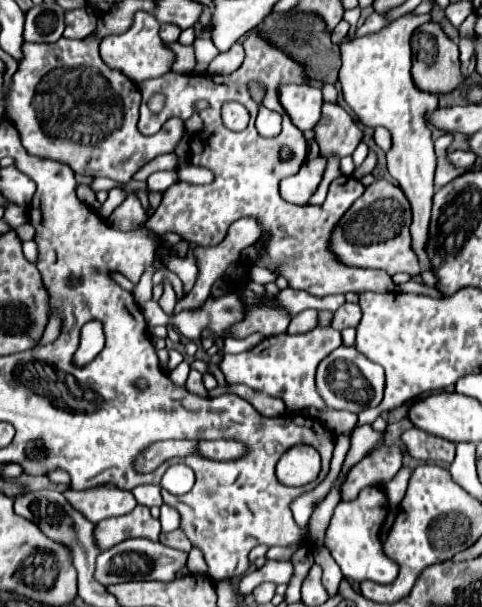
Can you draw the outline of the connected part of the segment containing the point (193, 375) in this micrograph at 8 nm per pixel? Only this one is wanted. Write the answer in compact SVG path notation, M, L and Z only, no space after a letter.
M190 369L190 375L188 375L188 383L186 383L186 387L188 387L190 391L198 393L200 397L206 397L206 389L204 389L204 385L202 385L202 375L200 375L196 369Z

